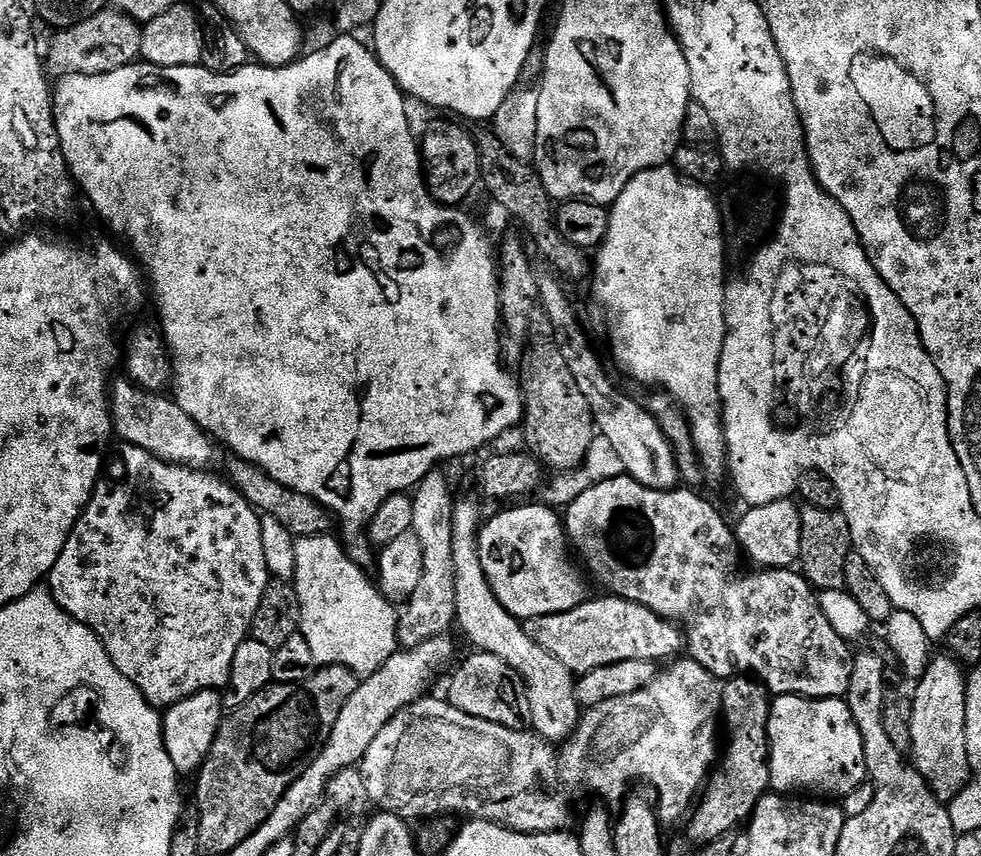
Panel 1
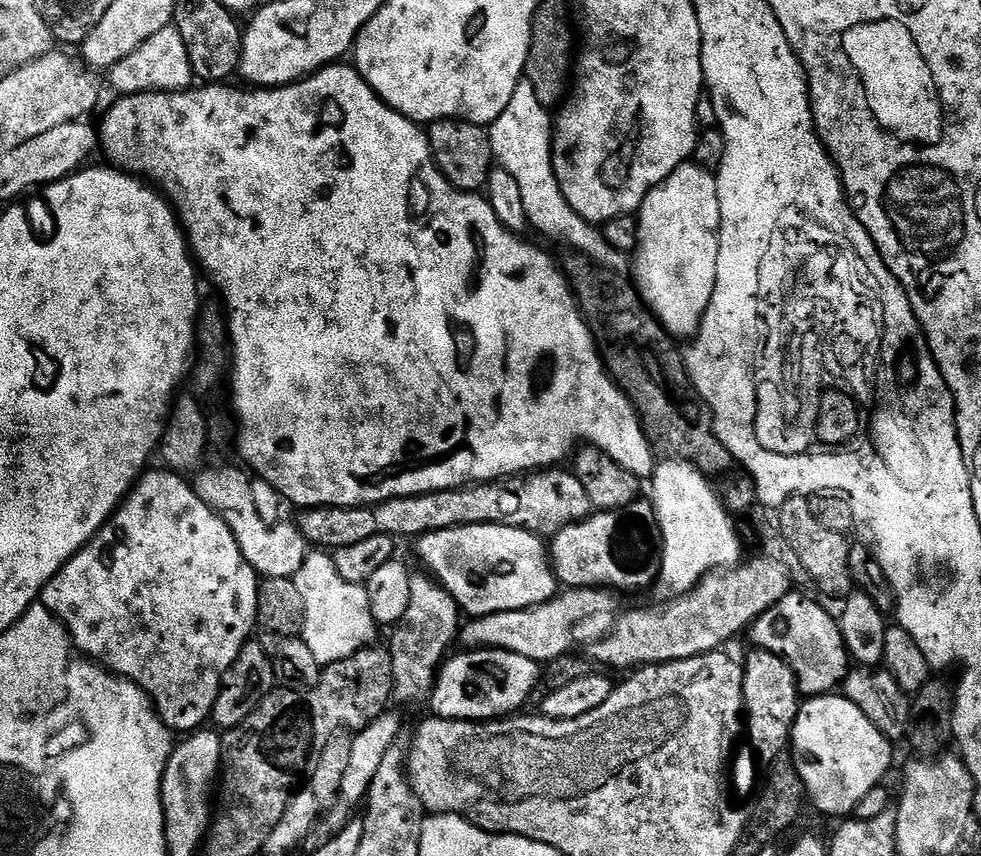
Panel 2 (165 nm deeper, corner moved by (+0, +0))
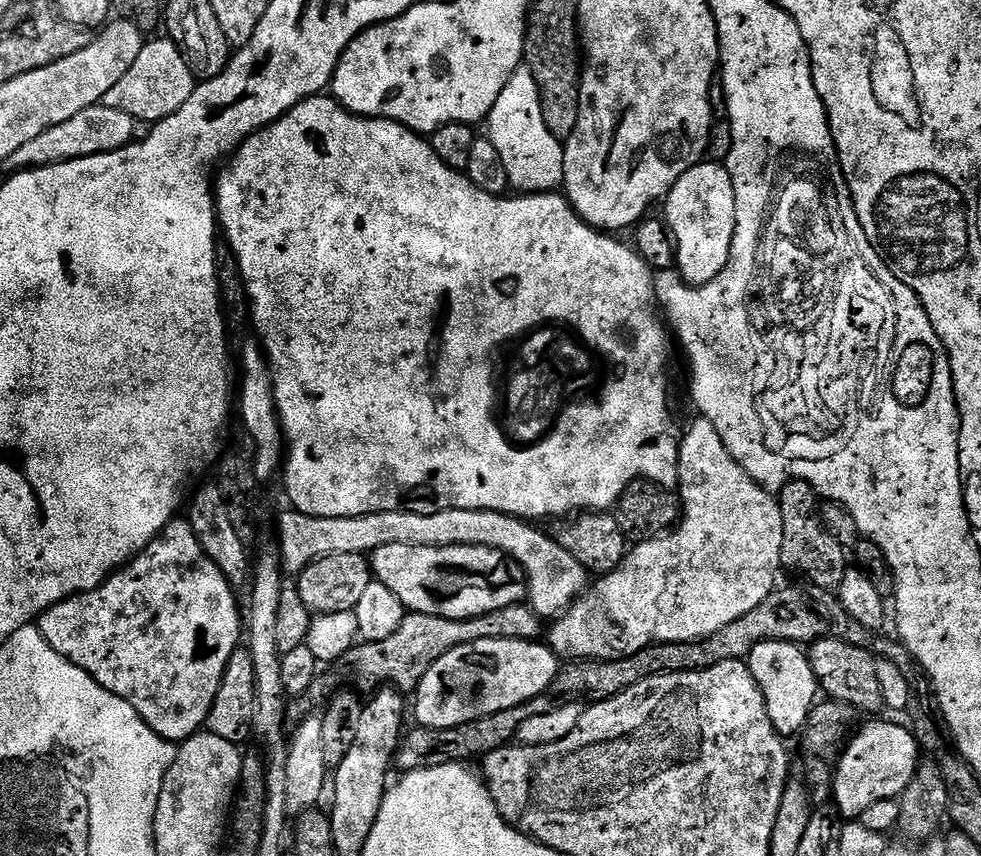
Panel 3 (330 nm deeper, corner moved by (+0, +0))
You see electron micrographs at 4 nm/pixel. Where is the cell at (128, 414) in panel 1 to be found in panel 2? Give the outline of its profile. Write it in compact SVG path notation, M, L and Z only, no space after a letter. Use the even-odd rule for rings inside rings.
M243 467L207 468L195 477L196 493L202 498L202 502L206 502L206 506L220 513L226 526L230 526L234 538L238 538L238 546L246 562L250 562L250 566L261 578L293 579L295 573L302 569L310 551L309 542L300 533L300 529L292 522L274 525L262 522L262 514L258 514L254 506L253 477Z

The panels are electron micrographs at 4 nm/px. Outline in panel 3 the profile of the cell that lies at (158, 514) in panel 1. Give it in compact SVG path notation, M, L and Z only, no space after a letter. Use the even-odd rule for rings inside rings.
M177 518L171 520L154 537L150 546L143 548L133 560L128 561L123 568L112 573L103 584L89 592L80 592L76 596L60 600L54 606L47 608L39 618L38 627L40 633L46 638L46 642L50 642L50 646L54 650L58 650L58 654L62 654L62 658L66 658L74 666L86 670L90 674L90 678L94 678L94 682L98 682L106 690L110 690L110 694L118 694L118 698L130 702L130 706L134 706L134 710L138 710L140 717L163 740L183 742L189 740L191 736L197 735L207 725L208 715L214 706L214 698L218 694L218 686L224 677L226 662L230 662L230 654L234 654L234 650L241 647L242 612L240 616L240 608L236 605L236 592L237 589L226 578L226 574L222 574L222 570L208 557L206 550L202 550L187 519Z

